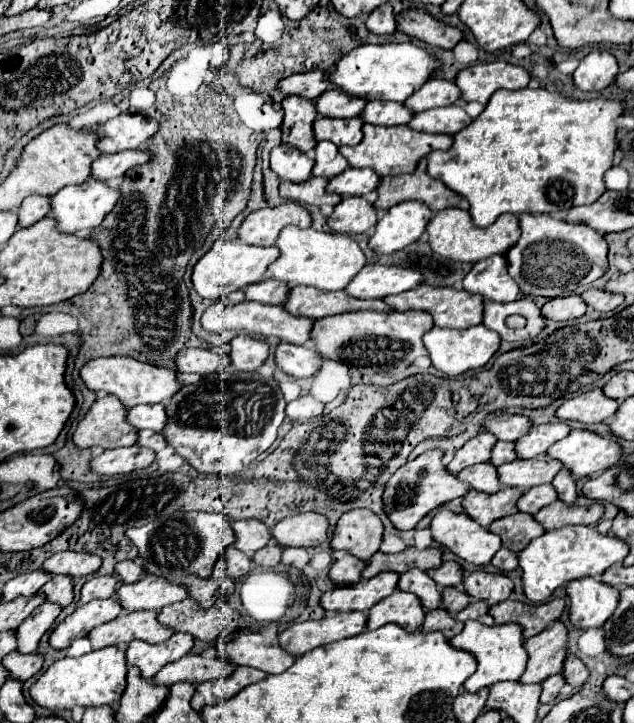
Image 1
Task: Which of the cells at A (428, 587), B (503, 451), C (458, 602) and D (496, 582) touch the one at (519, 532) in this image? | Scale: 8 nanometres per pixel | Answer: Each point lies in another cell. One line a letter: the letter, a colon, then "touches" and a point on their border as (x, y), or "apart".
A: apart
B: apart
C: apart
D: apart

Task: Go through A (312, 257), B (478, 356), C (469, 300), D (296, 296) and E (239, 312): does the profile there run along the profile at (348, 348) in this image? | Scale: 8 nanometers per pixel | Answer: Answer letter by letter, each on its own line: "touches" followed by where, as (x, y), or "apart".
A: apart
B: touches (422, 335)
C: touches (417, 309)
D: touches (353, 311)
E: touches (311, 328)

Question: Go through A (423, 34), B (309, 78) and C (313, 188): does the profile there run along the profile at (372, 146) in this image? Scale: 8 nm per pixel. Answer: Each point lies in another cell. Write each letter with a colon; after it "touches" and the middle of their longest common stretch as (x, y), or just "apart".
A: apart
B: apart
C: apart

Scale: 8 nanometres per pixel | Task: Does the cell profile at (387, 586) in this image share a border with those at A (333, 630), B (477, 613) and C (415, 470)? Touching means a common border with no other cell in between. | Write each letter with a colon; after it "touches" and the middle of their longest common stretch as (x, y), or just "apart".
A: touches (346, 611)
B: apart
C: apart

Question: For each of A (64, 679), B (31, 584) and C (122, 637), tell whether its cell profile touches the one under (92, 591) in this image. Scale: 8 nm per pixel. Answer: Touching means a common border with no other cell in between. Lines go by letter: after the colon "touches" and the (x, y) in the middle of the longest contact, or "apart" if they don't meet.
A: apart
B: apart
C: apart

